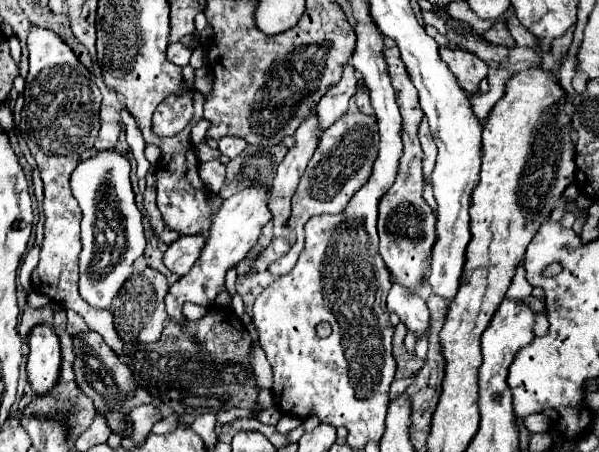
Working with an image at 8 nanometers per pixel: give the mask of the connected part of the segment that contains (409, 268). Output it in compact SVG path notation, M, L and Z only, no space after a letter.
M397 47L383 51L387 71L391 77L391 85L395 89L397 105L403 117L403 129L401 129L401 141L403 141L403 155L399 159L399 171L395 177L395 183L389 187L385 197L381 197L379 203L379 217L377 217L377 231L379 231L379 255L383 257L387 269L395 275L395 281L405 285L407 289L413 289L421 285L423 269L427 267L431 259L431 249L435 243L435 217L431 213L431 207L423 199L423 177L421 177L421 145L417 139L417 127L423 119L423 111L417 99L417 89L413 87L407 69L401 61L401 55Z

